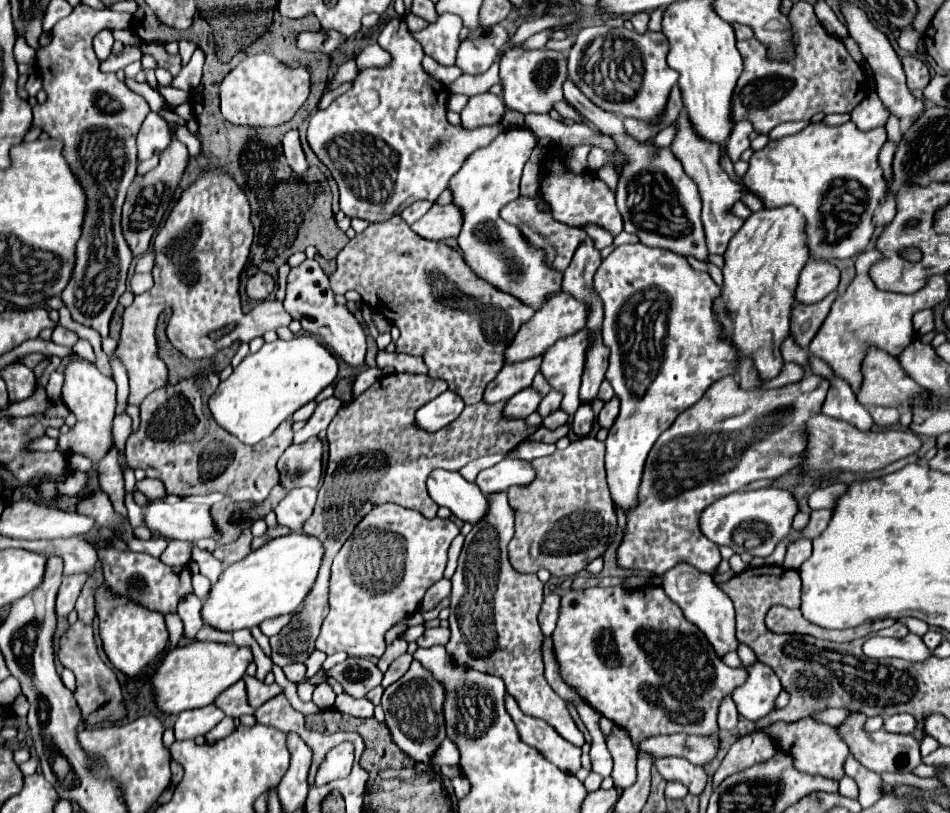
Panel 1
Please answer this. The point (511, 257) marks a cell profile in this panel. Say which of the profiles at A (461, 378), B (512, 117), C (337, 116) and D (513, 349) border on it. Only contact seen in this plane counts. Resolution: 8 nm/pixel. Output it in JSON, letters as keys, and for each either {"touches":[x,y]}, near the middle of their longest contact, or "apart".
{"A":{"touches":[494,286]},"B":{"touches":[513,128]},"C":{"touches":[469,155]},"D":{"touches":[546,298]}}

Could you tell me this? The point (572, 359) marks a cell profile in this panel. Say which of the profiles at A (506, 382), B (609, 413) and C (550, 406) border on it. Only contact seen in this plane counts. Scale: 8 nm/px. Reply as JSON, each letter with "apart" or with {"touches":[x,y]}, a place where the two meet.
{"A":{"touches":[540,364]},"B":"apart","C":{"touches":[561,396]}}

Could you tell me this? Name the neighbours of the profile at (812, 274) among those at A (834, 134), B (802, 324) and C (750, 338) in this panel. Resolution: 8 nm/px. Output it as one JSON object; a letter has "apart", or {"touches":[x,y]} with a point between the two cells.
{"A":{"touches":[821,259]},"B":{"touches":[815,301]},"C":{"touches":[798,280]}}

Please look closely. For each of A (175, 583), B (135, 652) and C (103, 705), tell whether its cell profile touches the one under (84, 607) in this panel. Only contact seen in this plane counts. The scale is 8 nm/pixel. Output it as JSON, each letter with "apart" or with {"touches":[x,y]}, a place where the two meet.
{"A":{"touches":[101,570]},"B":{"touches":[93,596]},"C":{"touches":[84,622]}}

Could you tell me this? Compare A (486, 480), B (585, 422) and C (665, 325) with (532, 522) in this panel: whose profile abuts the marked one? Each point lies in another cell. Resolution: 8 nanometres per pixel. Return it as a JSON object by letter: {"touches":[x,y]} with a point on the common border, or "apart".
{"A":{"touches":[527,483]},"B":{"touches":[583,435]},"C":{"touches":[605,474]}}

